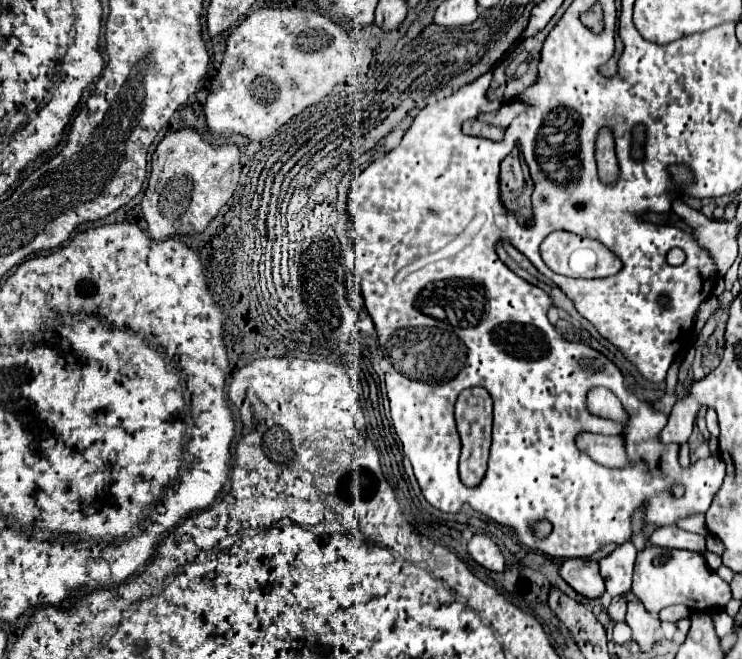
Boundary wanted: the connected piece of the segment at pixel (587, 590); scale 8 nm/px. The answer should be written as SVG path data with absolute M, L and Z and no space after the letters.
M564 559L560 565L562 579L584 597L600 597L604 593L604 579L598 573L598 563L592 559Z

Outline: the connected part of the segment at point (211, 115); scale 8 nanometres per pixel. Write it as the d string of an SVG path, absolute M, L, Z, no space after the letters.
M256 9L230 33L224 61L210 85L210 95L204 105L208 129L216 135L242 133L250 139L270 137L294 115L324 99L336 83L350 75L364 75L370 65L372 51L366 39L350 35L332 19L310 9Z

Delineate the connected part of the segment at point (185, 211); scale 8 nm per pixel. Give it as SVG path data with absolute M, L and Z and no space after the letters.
M198 129L170 131L152 153L152 173L142 199L142 213L152 239L202 233L220 207L234 195L240 175L240 151L234 143L212 145Z

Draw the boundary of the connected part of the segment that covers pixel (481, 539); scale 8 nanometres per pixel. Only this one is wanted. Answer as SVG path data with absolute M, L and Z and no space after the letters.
M474 535L468 543L468 553L478 565L482 565L490 571L504 569L504 557L502 557L498 545L488 535Z

